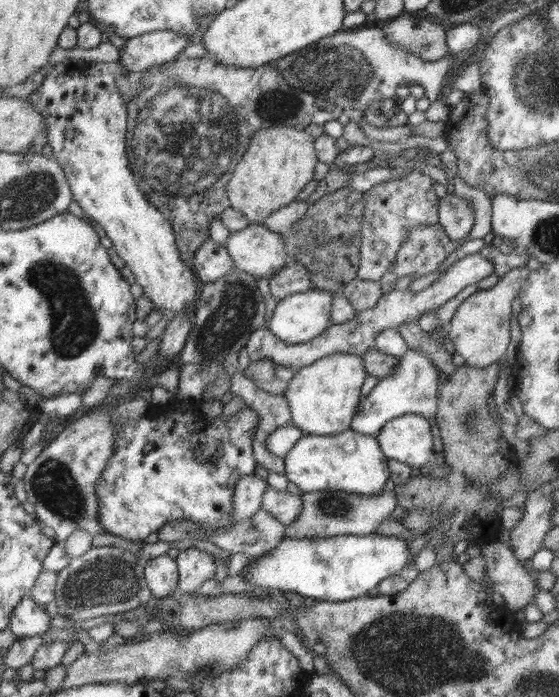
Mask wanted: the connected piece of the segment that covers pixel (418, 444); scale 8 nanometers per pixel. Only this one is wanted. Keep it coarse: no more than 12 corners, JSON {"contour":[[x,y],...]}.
{"contour":[[420,414],[389,420],[381,452],[424,471],[433,461],[432,425]]}

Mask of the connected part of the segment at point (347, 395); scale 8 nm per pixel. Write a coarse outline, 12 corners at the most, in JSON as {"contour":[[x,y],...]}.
{"contour":[[342,352],[294,371],[291,423],[349,430],[366,376]]}

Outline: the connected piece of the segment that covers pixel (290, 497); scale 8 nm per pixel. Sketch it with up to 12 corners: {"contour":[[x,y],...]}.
{"contour":[[266,486],[261,509],[287,528],[302,511],[301,497]]}

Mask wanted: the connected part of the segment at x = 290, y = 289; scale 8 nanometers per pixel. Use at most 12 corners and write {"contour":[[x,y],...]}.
{"contour":[[290,262],[270,278],[276,301],[313,286],[309,270]]}

